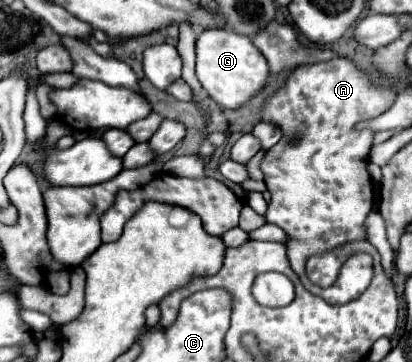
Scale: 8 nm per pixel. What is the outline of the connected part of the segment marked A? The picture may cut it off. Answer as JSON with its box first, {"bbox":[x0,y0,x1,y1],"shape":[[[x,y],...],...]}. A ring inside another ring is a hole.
{"bbox":[261,57,393,303],"shape":[[[335,57],[325,63],[301,65],[295,69],[287,85],[267,99],[261,113],[263,121],[273,121],[283,129],[279,147],[269,149],[261,161],[271,193],[271,211],[267,209],[265,217],[287,233],[287,257],[303,287],[323,297],[327,303],[349,303],[357,299],[373,277],[371,255],[359,253],[359,257],[349,257],[345,261],[331,287],[321,289],[307,279],[305,261],[311,255],[365,239],[365,219],[373,209],[373,183],[365,169],[369,151],[365,149],[371,147],[373,131],[355,131],[353,125],[377,117],[389,109],[393,101],[393,89],[373,87],[349,59]],[[293,137],[299,137],[299,141],[291,143]]]}

